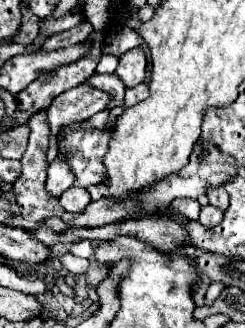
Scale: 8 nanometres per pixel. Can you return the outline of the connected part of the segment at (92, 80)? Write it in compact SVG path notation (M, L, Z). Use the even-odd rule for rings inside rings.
M94 73L92 77L88 77L86 83L94 85L94 87L98 87L98 89L102 89L102 91L106 91L110 95L108 109L114 109L114 107L124 103L124 91L126 91L126 87L124 87L124 83L114 73L112 75L98 75L98 73Z

